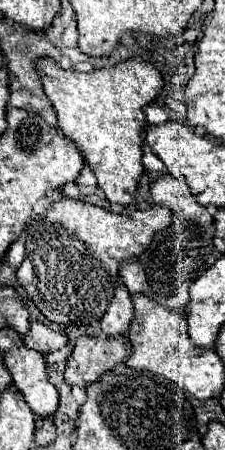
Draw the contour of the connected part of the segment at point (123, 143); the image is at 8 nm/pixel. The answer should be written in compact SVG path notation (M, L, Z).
M40 59L36 69L44 83L44 93L54 105L60 131L76 143L86 163L98 179L98 187L112 205L130 205L136 199L138 181L144 173L142 145L148 125L144 107L148 107L164 87L158 69L142 59L128 59L112 69L92 73L64 71L52 59Z

